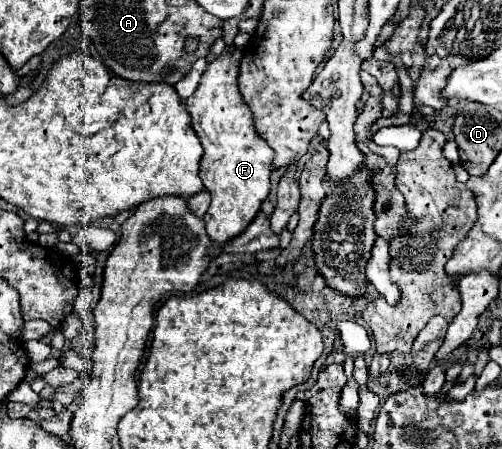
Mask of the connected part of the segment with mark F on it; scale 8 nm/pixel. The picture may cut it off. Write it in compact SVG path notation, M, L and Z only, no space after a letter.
M226 45L224 51L206 65L198 89L186 99L192 127L204 147L200 179L212 195L204 221L214 245L230 241L250 225L262 201L270 193L270 173L274 169L274 151L254 129L254 115L246 101L242 101L242 93L238 89L238 61L242 61L242 47Z

